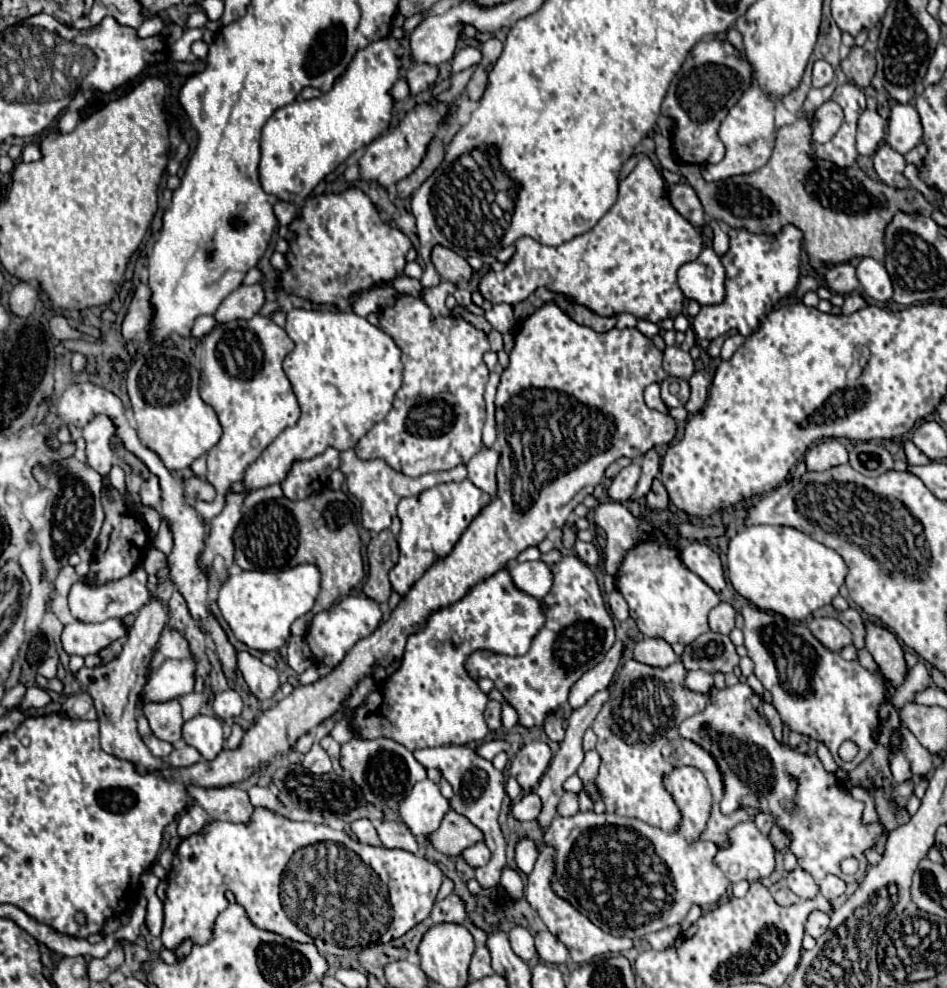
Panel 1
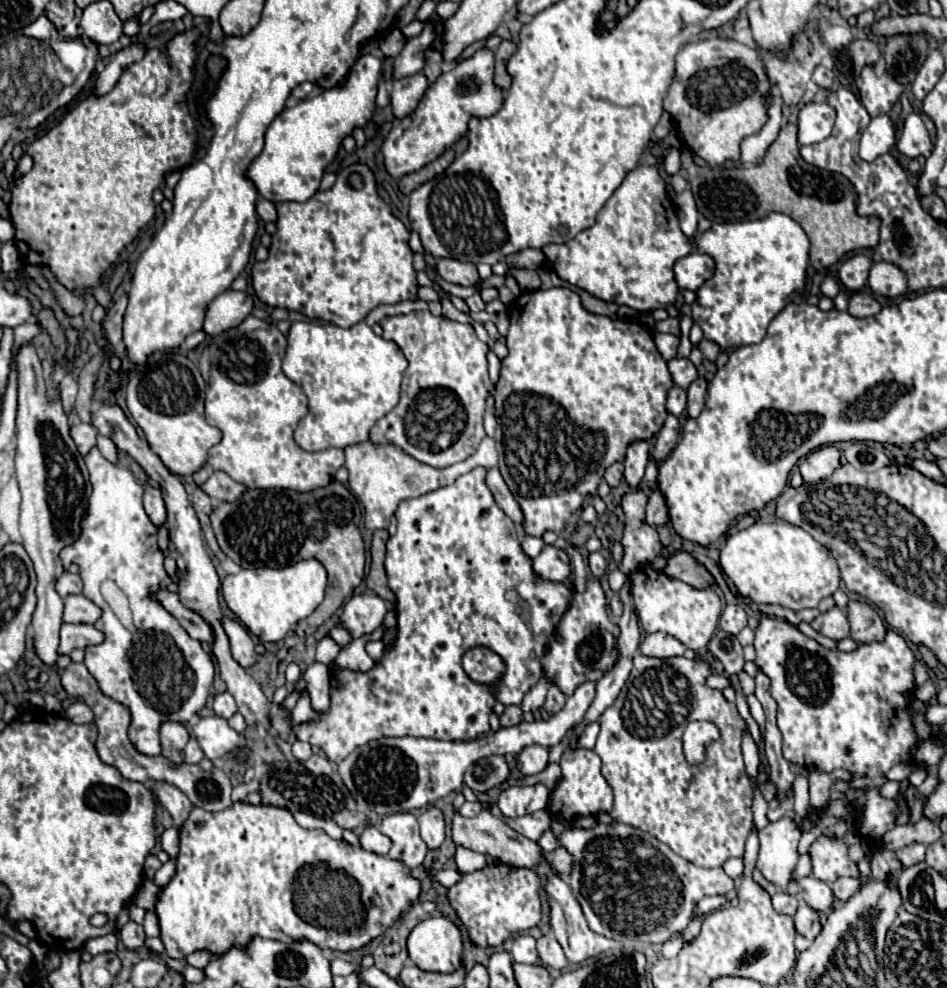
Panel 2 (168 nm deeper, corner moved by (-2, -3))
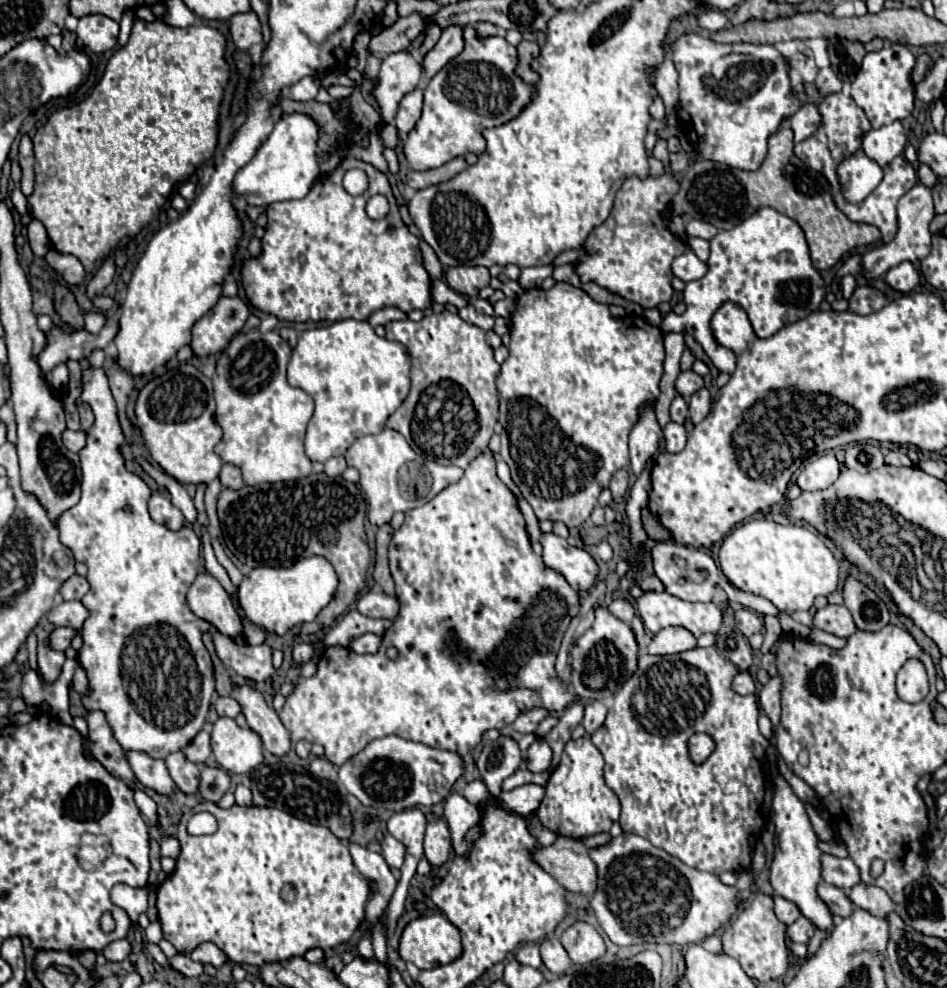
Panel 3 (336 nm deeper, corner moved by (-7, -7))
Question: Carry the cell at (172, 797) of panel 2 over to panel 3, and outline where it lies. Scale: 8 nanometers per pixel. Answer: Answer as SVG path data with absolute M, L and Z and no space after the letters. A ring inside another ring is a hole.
M128 750L126 752L128 764L136 776L136 780L160 794L172 794L174 792L174 782L166 770L164 760L160 758L150 758L148 754Z

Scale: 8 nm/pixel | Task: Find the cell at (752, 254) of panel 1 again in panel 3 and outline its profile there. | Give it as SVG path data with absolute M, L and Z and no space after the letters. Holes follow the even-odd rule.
M758 208L744 222L732 230L720 230L710 240L710 258L708 272L694 282L688 282L684 288L686 312L677 315L670 312L662 320L663 333L668 330L685 332L694 336L694 340L704 348L706 356L720 372L734 372L734 354L720 346L710 332L710 318L720 304L726 300L740 304L754 326L756 336L768 338L776 334L782 326L802 320L820 308L824 300L824 280L820 272L812 266L808 244L802 228L780 214L774 208Z

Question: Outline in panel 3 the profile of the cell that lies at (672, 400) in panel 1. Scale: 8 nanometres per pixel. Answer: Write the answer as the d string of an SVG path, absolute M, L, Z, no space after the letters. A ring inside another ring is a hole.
M676 394L676 398L672 400L672 406L670 406L670 418L676 424L684 424L686 416L688 416L688 404L684 402L684 398L680 394Z

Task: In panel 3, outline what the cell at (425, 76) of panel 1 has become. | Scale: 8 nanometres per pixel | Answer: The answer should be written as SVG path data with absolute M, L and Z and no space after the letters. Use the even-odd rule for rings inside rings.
M416 88L402 98L398 114L396 114L396 128L398 128L398 134L402 140L416 126L420 114L422 114L422 90Z

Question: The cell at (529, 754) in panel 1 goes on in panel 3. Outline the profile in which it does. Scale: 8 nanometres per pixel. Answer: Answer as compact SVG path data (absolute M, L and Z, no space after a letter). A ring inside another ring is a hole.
M536 738L536 742L528 748L528 770L530 772L544 772L550 768L552 762L552 750L544 738Z

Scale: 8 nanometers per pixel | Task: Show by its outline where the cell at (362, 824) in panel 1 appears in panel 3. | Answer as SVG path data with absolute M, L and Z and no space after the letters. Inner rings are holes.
M386 836L382 840L382 856L390 868L400 868L404 864L404 854L406 854L406 846L398 842L394 836Z

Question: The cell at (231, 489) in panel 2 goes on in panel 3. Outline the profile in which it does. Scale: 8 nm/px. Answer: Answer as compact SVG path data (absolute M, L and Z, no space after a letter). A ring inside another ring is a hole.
M224 464L224 466L222 466L220 482L222 482L222 486L232 488L232 490L240 490L240 488L244 486L244 482L242 482L242 474L240 474L238 466L230 466L230 464Z

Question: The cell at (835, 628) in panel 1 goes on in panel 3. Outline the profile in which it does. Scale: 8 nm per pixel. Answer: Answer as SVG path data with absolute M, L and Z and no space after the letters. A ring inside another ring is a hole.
M828 604L814 614L814 626L834 636L840 636L840 638L848 638L858 630L848 608L834 606L834 604Z

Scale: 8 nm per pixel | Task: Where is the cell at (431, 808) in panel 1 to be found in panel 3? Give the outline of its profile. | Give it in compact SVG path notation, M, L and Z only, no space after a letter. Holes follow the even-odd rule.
M438 820L434 824L428 824L426 836L424 836L424 856L432 866L444 866L450 858L452 840L450 840L450 828L444 820Z

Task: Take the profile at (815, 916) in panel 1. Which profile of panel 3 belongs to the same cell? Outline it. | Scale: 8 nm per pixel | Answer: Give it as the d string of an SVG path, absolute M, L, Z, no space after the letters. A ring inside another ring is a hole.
M800 916L794 924L790 924L790 926L786 928L786 934L788 934L788 938L790 938L792 942L802 942L802 944L806 944L806 942L810 940L810 936L814 934L814 926L812 926L810 920L806 920L804 916Z

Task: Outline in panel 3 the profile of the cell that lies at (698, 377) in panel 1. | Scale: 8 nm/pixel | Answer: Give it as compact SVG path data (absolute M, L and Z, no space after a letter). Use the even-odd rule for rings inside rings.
M702 388L696 394L692 394L692 398L688 402L688 408L690 408L690 420L694 424L698 424L702 418L706 418L706 414L710 412L710 394L708 394L708 390Z

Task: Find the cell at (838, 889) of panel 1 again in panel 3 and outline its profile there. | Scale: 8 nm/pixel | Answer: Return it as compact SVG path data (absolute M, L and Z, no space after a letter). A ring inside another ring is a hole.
M862 882L850 890L850 900L858 908L862 908L862 910L878 916L878 918L886 918L896 908L896 904L890 900L890 896L882 888L868 886Z

